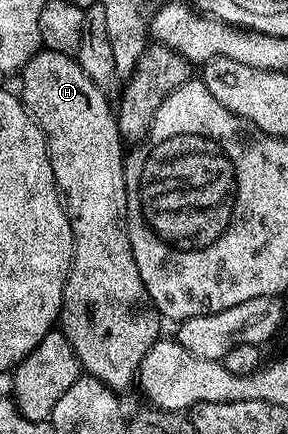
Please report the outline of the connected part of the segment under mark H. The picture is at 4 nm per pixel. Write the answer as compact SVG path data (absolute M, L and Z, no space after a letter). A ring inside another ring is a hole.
M41 48L40 52L35 53L24 64L18 80L20 80L18 96L24 102L26 111L40 124L40 130L44 132L44 138L48 144L48 154L50 155L50 167L54 171L54 179L56 180L56 190L60 192L60 200L64 203L64 210L72 228L72 266L68 272L68 282L64 284L64 302L60 308L59 328L70 339L70 343L76 352L76 357L80 360L81 370L87 376L97 377L101 383L109 385L114 391L128 389L137 380L140 364L146 355L146 351L150 351L152 344L161 336L160 324L162 324L162 318L156 312L156 304L152 302L150 295L146 291L146 283L142 283L142 275L138 275L138 263L134 263L134 251L132 250L130 235L128 234L126 179L124 178L126 145L125 142L120 140L120 132L118 131L118 123L116 122L113 106L111 104L108 106L108 101L104 98L107 97L105 90L98 88L90 79L90 75L86 75L86 71L82 71L82 67L76 61L75 56L66 53Z

